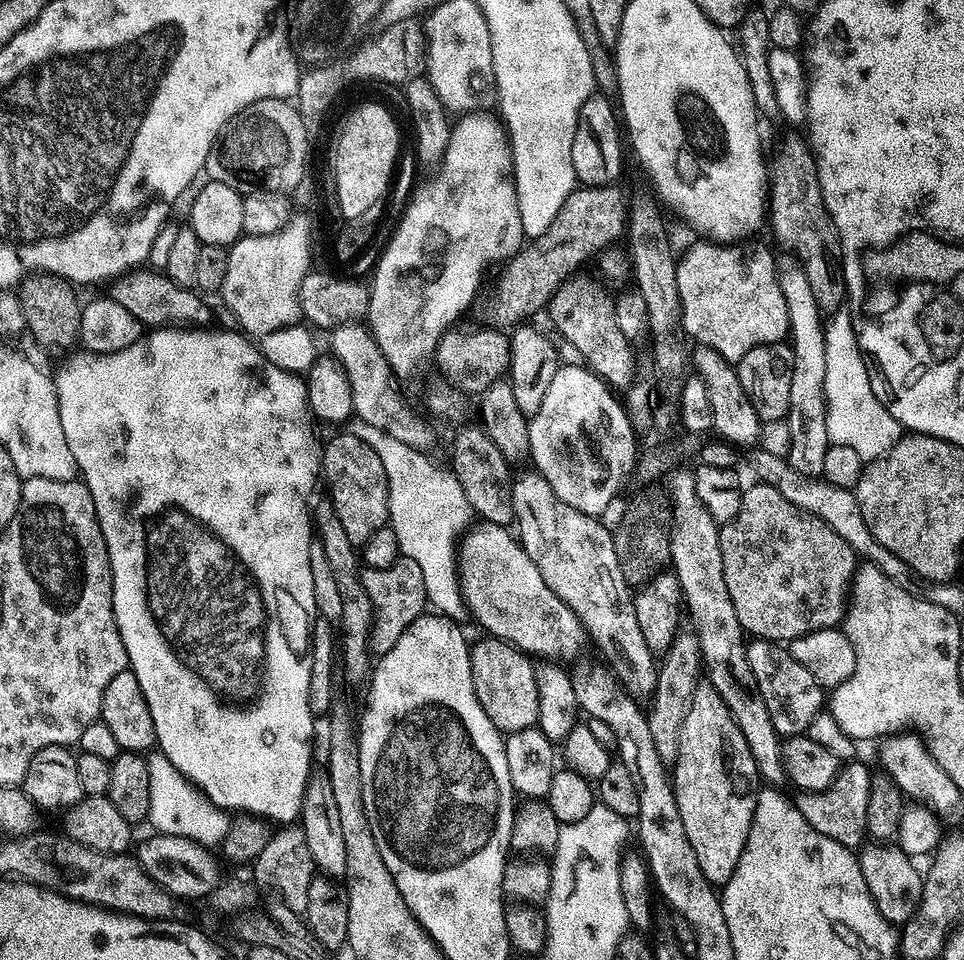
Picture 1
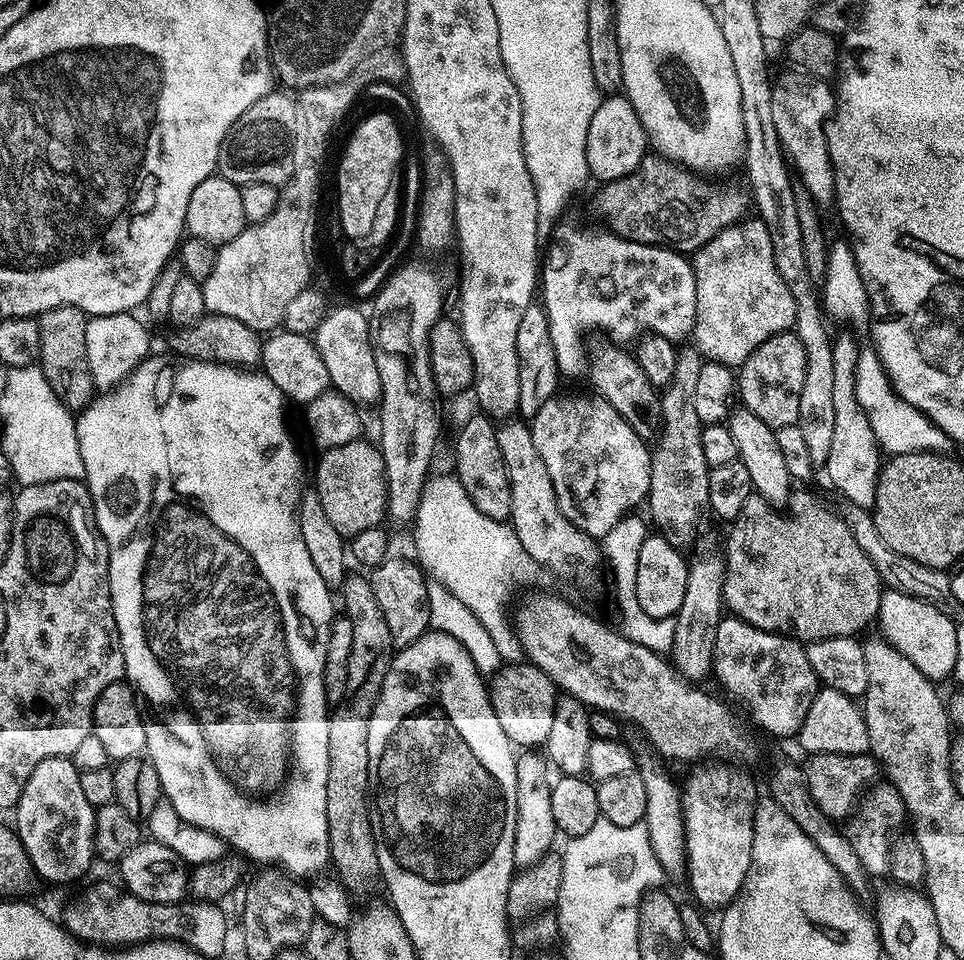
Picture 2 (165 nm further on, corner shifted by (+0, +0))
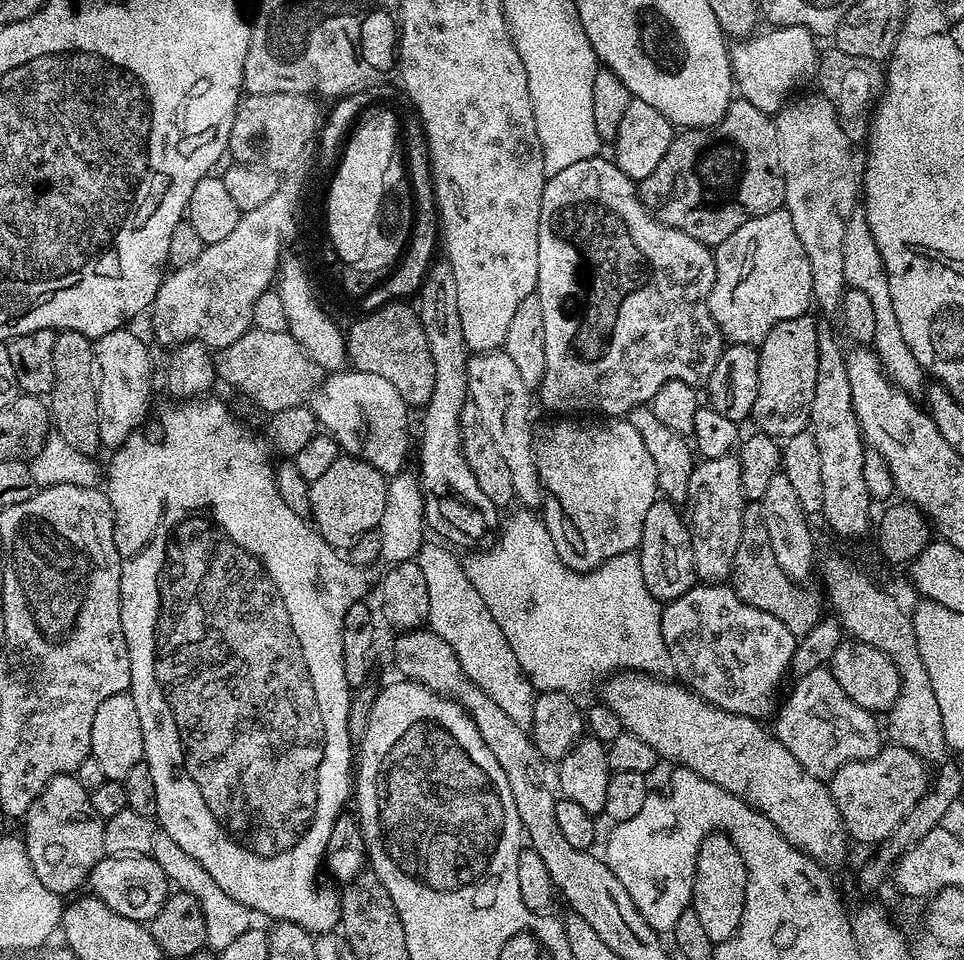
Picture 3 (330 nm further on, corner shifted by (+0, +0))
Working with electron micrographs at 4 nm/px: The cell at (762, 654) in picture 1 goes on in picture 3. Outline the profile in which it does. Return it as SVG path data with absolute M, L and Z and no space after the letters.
M697 582L692 585L690 590L686 590L684 594L667 601L663 605L660 613L660 625L662 626L662 638L666 642L666 650L670 650L670 662L672 663L672 672L677 676L687 687L704 700L709 700L715 708L721 708L727 712L733 712L739 716L749 716L752 720L763 721L764 716L771 717L774 709L777 707L778 699L776 700L776 687L784 680L784 675L789 675L792 666L792 655L796 649L798 640L793 636L790 630L786 630L786 626L782 626L782 622L778 622L778 618L774 618L774 614L766 614L766 610L758 610L754 606L750 606L738 598L736 591L724 582Z

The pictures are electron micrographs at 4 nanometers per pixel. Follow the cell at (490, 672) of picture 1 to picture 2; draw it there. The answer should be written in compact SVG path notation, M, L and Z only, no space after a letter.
M512 662L501 667L499 672L491 679L490 695L494 714L498 714L498 722L502 730L506 730L506 738L510 738L513 745L522 747L524 750L532 750L535 744L547 745L550 738L550 725L554 722L554 706L558 699L558 689L556 683L531 662Z

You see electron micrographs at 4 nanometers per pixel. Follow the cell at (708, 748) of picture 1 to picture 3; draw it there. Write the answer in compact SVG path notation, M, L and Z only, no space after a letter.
M712 830L700 844L696 852L696 877L692 880L692 900L690 906L702 921L702 927L712 944L729 940L742 922L742 912L746 906L746 886L748 871L742 854L734 846L731 838L719 830Z

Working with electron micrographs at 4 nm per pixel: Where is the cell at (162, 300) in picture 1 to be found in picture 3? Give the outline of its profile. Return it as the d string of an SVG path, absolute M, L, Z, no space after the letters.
M250 330L230 346L215 353L216 374L244 396L249 396L264 412L275 414L299 408L322 380L322 370L300 348L292 333Z

